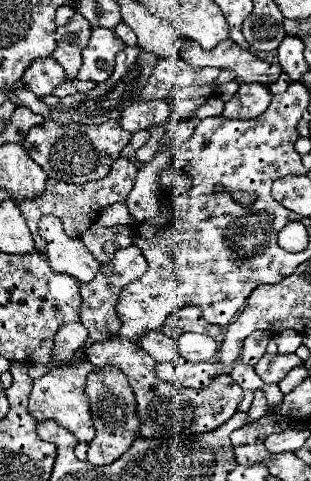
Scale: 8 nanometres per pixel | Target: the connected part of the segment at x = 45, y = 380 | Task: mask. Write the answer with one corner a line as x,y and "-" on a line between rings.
81,361
81,363
53,367
45,377
37,379
35,385
33,385
33,391
29,395
31,415
37,421
51,419
51,421
59,423
61,427
67,427
67,431
71,431
77,437
77,441
89,443
95,437
95,427
93,427
93,421
91,421
91,413
87,409
87,395
85,395
83,387
85,387
87,373
91,369
95,369
95,367
89,361

